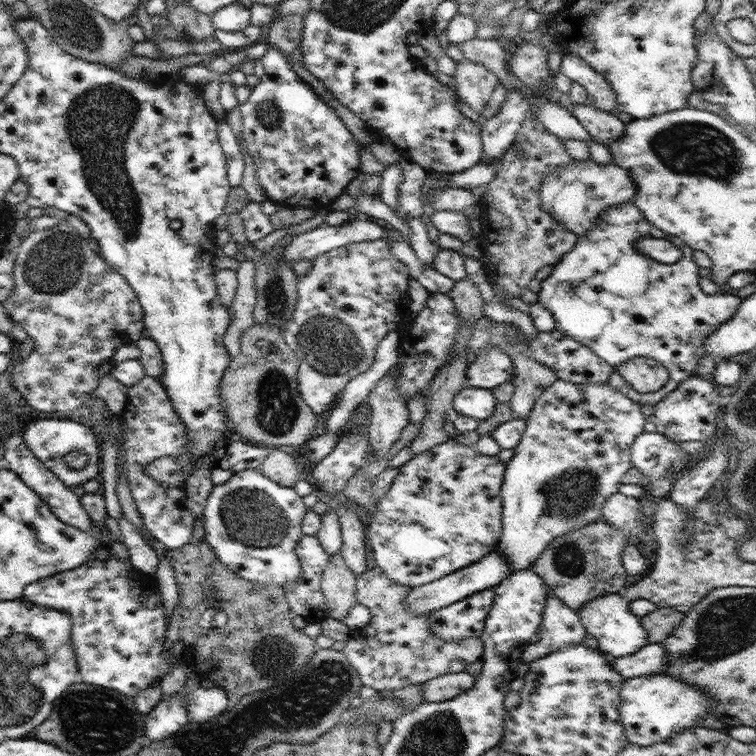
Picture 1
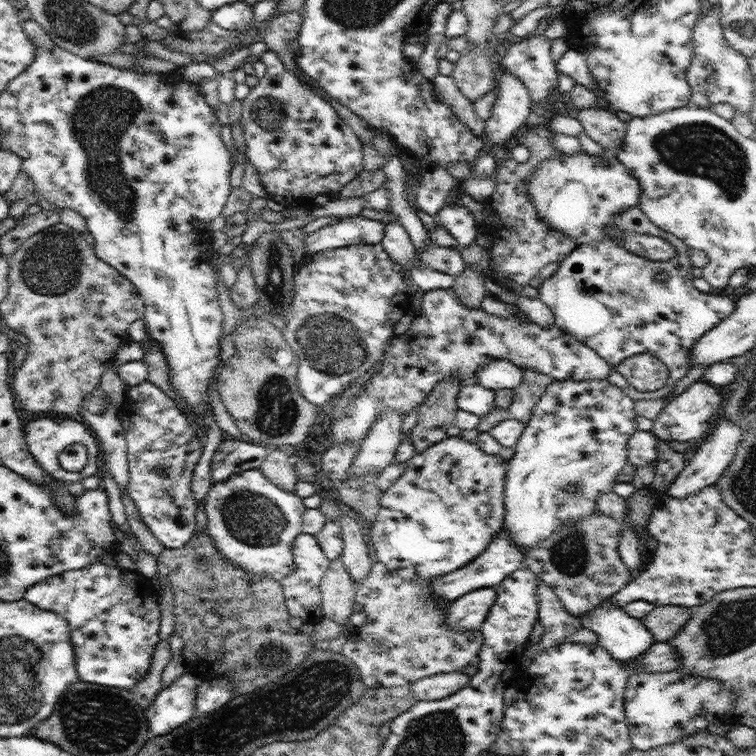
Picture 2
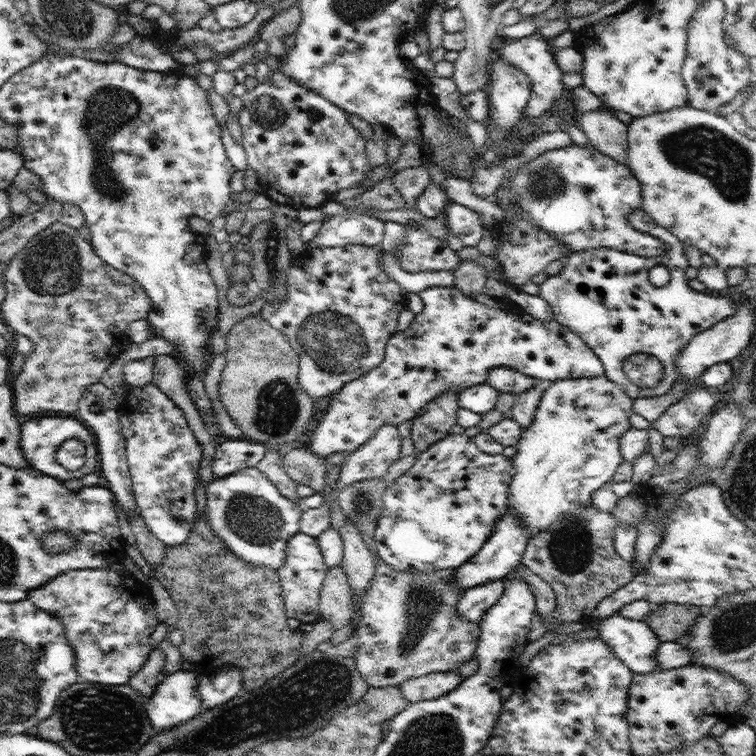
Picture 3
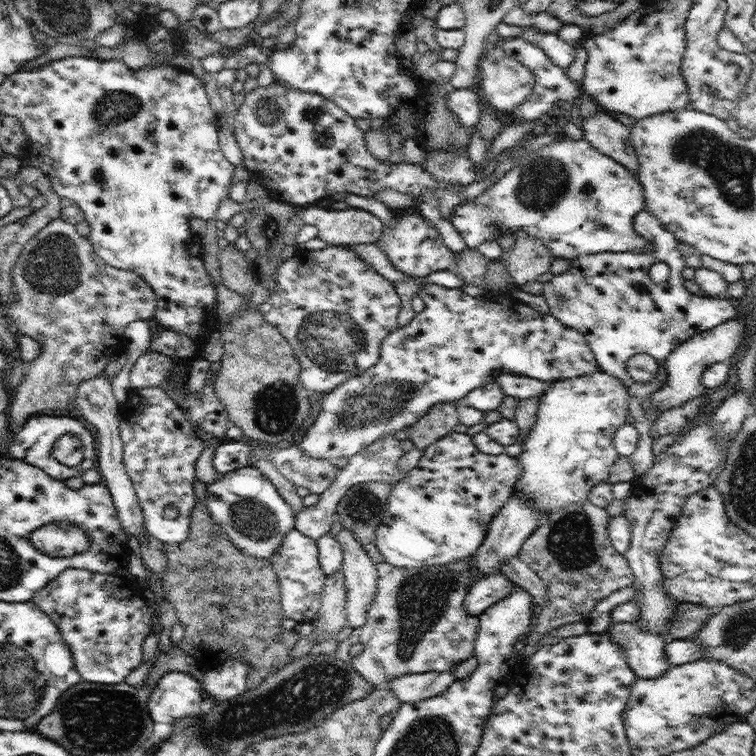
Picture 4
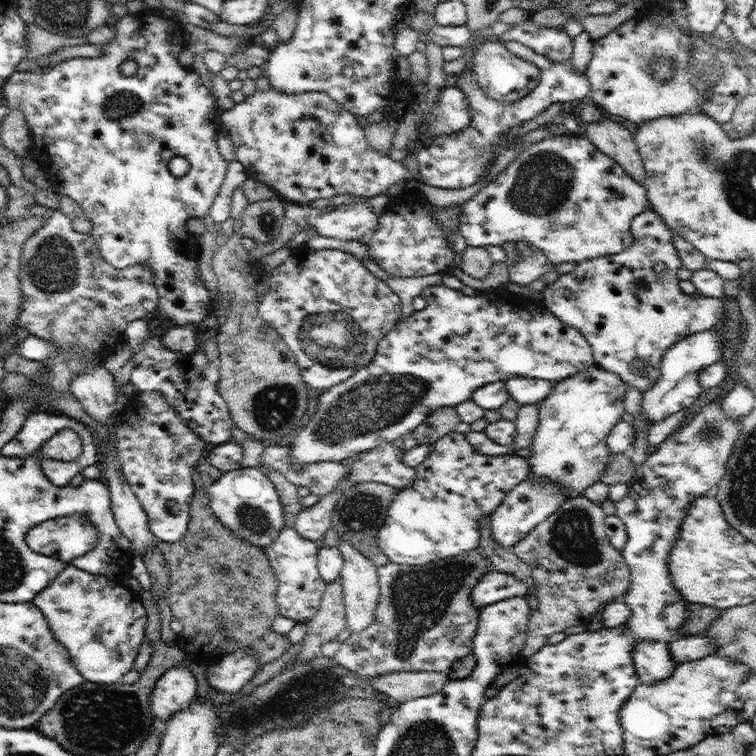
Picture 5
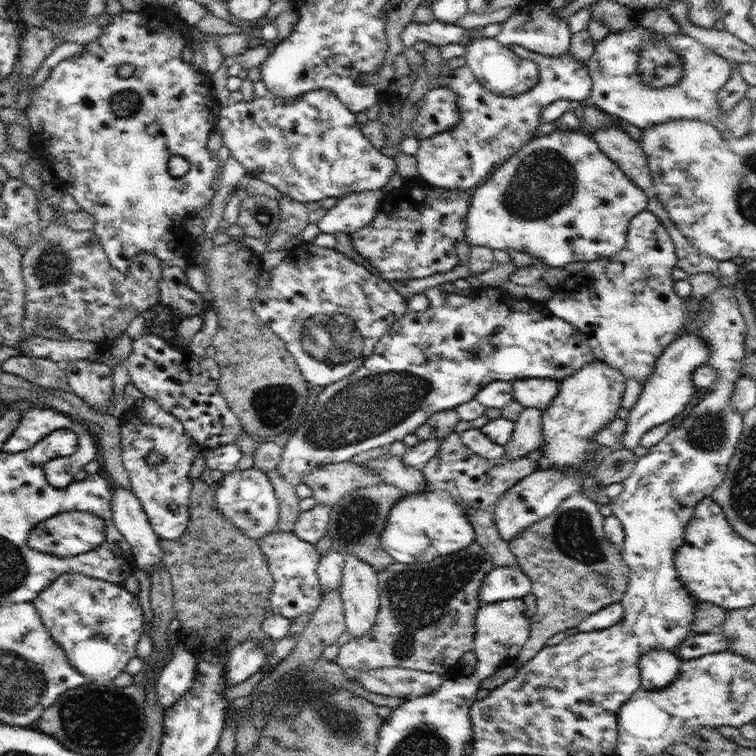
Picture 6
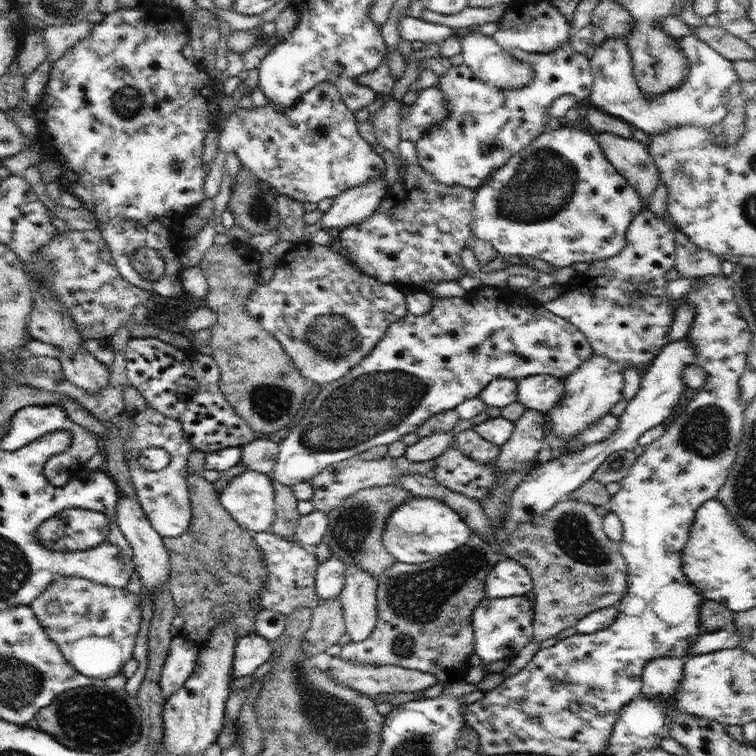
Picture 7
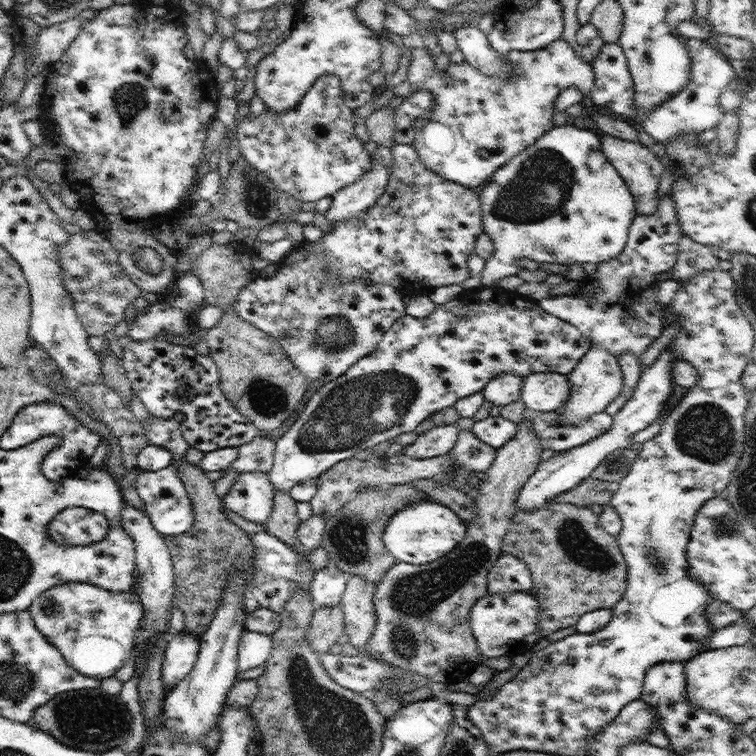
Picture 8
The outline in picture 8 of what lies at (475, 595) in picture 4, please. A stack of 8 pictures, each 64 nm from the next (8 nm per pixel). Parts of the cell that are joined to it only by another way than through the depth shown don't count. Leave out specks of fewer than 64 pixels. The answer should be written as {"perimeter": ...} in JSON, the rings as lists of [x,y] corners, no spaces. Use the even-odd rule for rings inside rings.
{"perimeter":[[[507,552],[501,553],[487,574],[487,592],[506,594],[524,592],[533,586],[530,569],[525,562]]]}

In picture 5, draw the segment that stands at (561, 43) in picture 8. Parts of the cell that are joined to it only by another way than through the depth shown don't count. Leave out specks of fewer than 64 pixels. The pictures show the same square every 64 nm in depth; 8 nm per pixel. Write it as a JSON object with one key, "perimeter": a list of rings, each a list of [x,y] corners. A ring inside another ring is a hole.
{"perimeter":[[[510,41],[505,47],[516,56],[535,64],[540,71],[540,78],[536,88],[514,104],[502,104],[488,97],[478,86],[470,69],[464,69],[462,75],[458,75],[459,81],[456,85],[466,95],[471,112],[470,126],[458,133],[436,136],[430,145],[422,145],[418,150],[418,165],[422,182],[441,189],[463,189],[474,185],[482,179],[486,168],[490,168],[495,162],[501,150],[508,150],[522,143],[526,136],[519,141],[500,141],[504,133],[510,129],[522,126],[528,120],[542,114],[554,102],[568,102],[583,99],[590,92],[590,85],[585,72],[576,72],[572,63],[554,62],[543,54],[534,52],[532,48],[520,44],[518,41]]]}

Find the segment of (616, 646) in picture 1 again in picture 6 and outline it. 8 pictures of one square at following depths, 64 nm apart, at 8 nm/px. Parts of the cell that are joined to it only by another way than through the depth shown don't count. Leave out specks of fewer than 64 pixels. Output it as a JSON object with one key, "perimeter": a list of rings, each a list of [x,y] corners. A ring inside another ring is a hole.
{"perimeter":[[[652,650],[639,658],[641,688],[662,690],[676,680],[683,659],[668,650]]]}

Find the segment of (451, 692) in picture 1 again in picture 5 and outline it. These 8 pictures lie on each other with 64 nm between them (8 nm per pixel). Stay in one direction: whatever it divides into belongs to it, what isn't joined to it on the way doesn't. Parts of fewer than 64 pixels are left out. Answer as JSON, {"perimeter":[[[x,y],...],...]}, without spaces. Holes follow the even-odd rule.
{"perimeter":[[[402,671],[371,678],[369,685],[377,692],[401,703],[440,692],[448,680],[450,680],[449,676],[440,674],[440,672]]]}

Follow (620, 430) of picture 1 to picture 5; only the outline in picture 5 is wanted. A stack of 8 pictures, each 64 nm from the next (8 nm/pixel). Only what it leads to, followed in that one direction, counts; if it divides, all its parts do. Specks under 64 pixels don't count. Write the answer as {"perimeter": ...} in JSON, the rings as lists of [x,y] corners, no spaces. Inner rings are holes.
{"perimeter":[[[599,365],[581,370],[578,374],[555,382],[553,391],[543,400],[539,408],[539,423],[529,446],[530,457],[526,458],[530,465],[527,478],[555,482],[564,490],[564,495],[584,495],[585,490],[601,479],[602,473],[611,461],[611,450],[606,439],[614,426],[621,421],[624,414],[625,382],[613,372]]]}

